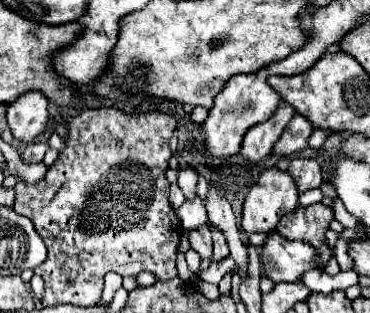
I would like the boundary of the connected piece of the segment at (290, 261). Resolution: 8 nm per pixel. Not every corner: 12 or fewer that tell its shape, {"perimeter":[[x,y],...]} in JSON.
{"perimeter":[[278,232],[262,246],[262,268],[274,282],[296,282],[314,268],[314,248]]}

